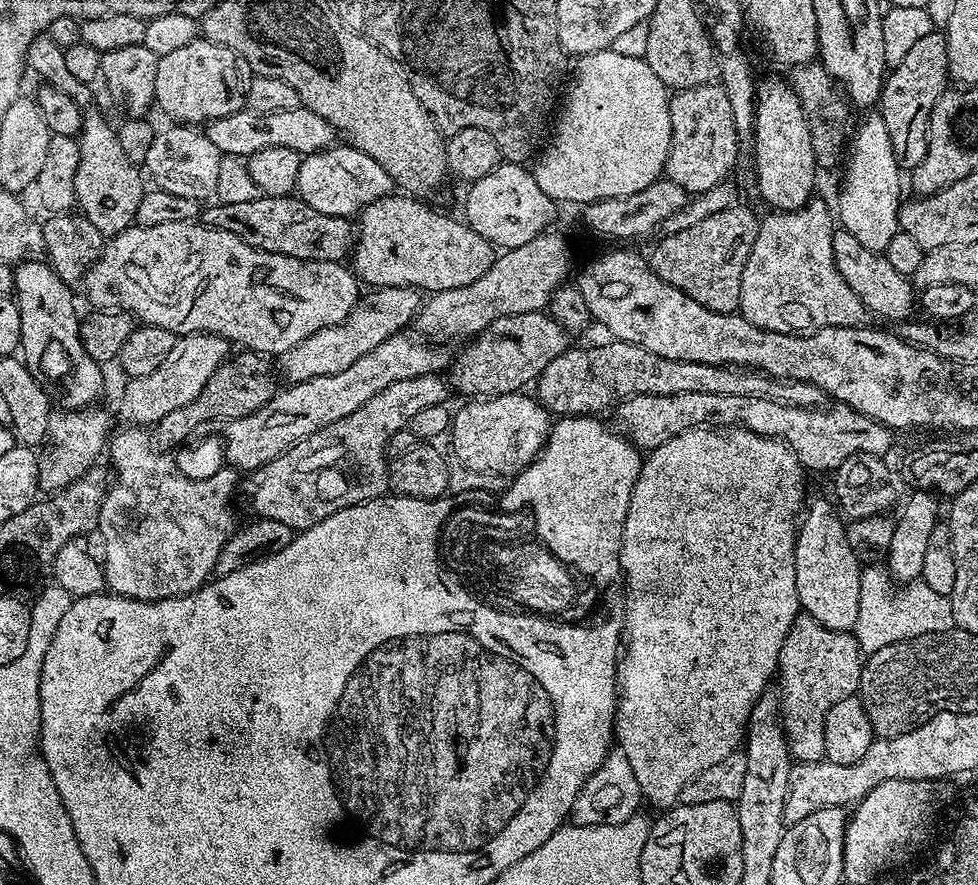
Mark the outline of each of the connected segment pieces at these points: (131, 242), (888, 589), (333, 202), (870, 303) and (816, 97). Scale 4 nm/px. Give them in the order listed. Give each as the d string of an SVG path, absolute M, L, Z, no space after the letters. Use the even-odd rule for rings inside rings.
M191 220L122 230L105 243L104 251L89 266L82 281L82 289L93 309L130 312L141 325L153 324L175 332L177 337L210 332L233 345L240 344L236 346L243 346L249 352L267 354L272 358L298 346L298 342L310 338L310 334L318 329L342 323L361 299L359 287L356 273L343 263L270 254L246 246L242 238L234 238L234 234L226 234L226 230L214 230L203 222Z
M868 566L861 571L862 598L858 602L858 622L854 629L860 651L871 654L878 647L876 628L900 628L899 635L904 638L950 632L956 628L956 619L952 613L949 597L930 590L923 582L913 582L900 587L888 574L887 567Z
M333 146L320 152L307 153L298 166L295 195L321 214L352 218L370 206L370 202L393 195L394 185L390 174L386 174L386 170L382 170L382 166L378 166L370 154L351 146L343 147Z
M837 227L833 231L832 241L834 242L834 266L838 274L842 274L846 286L850 286L850 290L854 290L858 298L862 298L862 302L868 307L873 317L881 316L884 320L904 322L913 315L914 292L912 296L912 288L914 289L914 284L909 277L898 274L898 270L890 266L890 262L883 254L866 250L866 246L862 246L862 242L854 238L854 234L850 234L842 227Z
M798 64L791 69L790 83L798 102L804 111L808 129L812 132L812 149L816 159L817 169L832 168L841 163L846 152L846 133L848 128L849 101L843 91L838 87L830 73L824 69L823 64ZM844 131L845 136L844 136Z

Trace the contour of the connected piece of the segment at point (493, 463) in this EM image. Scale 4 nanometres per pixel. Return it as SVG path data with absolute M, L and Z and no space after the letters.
M518 391L464 402L450 420L451 455L454 459L462 462L462 466L482 474L507 478L519 474L542 451L553 426L550 413L536 396L524 395L528 394Z

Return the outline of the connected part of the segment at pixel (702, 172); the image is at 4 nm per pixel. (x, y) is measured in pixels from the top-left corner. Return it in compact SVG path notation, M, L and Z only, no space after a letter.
M713 82L710 84L703 84L702 86L694 86L693 88L682 88L671 93L668 101L668 109L670 110L670 126L672 127L672 145L670 146L670 154L668 160L664 164L664 172L666 173L667 179L678 182L678 186L682 186L685 192L689 194L695 194L698 192L705 192L710 190L710 186L718 186L719 184L725 183L729 179L728 176L733 175L734 169L737 167L738 159L741 155L740 143L736 141L736 135L734 134L734 114L730 110L730 102L726 98L726 90L722 87L719 82Z

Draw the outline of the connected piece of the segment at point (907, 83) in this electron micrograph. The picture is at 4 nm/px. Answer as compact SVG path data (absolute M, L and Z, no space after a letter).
M933 30L926 34L924 38L918 40L914 46L906 53L906 58L902 58L900 64L895 65L887 73L884 89L880 92L878 101L878 111L886 122L886 130L890 130L890 142L897 160L905 169L917 168L926 158L928 149L928 131L930 130L930 114L938 102L938 98L949 87L950 77L948 74L948 38L943 31Z

